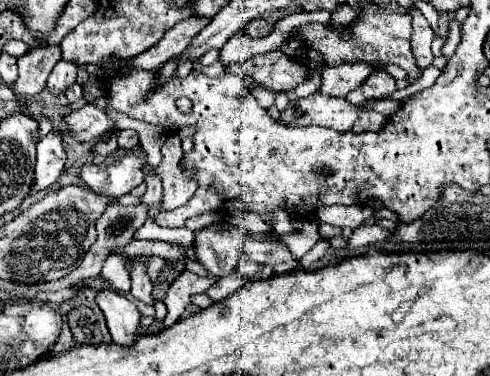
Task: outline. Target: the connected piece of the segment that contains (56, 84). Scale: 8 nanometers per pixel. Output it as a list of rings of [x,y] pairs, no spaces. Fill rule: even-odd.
[[[61,59],[47,77],[47,89],[53,95],[65,95],[65,91],[75,83],[75,77],[77,77],[77,65]]]

